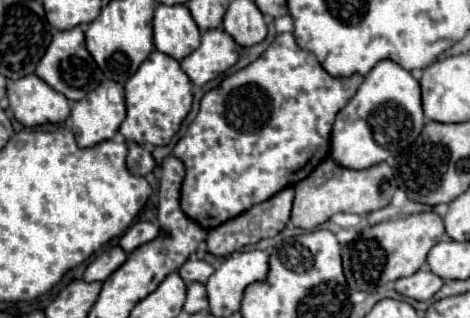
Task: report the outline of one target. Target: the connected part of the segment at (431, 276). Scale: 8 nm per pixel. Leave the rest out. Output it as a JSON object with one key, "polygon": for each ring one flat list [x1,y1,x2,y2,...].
{"polygon":[[423,265,417,273,397,279,395,291,405,297,417,299,417,301,427,301,441,289,441,285,443,285,443,279,437,277,435,273,431,273,431,269,427,265]]}

